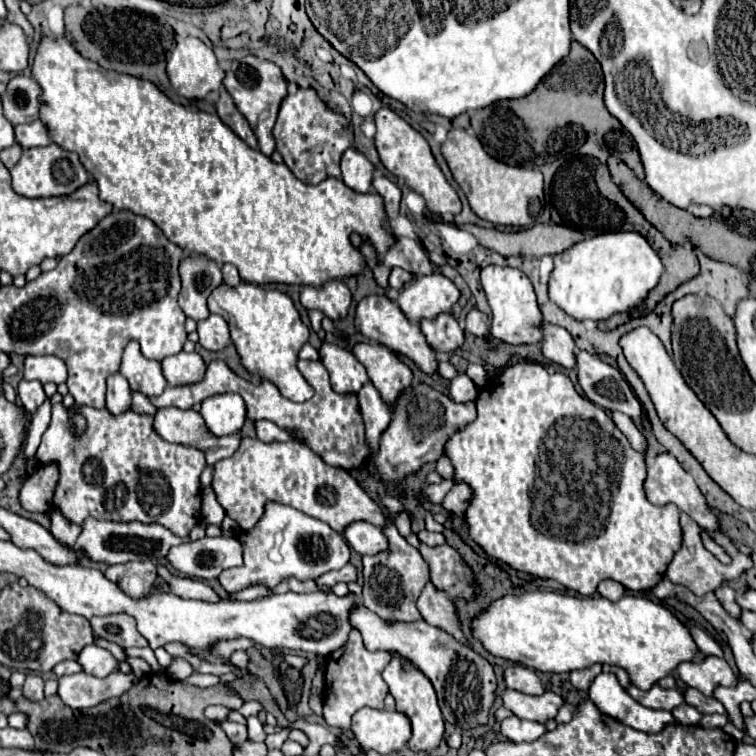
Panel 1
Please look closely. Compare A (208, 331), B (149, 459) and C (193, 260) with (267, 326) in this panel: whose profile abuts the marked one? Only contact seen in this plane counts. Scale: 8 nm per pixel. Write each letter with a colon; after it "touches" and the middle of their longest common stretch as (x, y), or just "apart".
A: touches (226, 323)
B: apart
C: touches (209, 295)

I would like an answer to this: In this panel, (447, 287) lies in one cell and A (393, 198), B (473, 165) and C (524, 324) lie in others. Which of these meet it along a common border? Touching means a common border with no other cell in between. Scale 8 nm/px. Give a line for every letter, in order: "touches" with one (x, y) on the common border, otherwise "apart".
A: apart
B: apart
C: apart

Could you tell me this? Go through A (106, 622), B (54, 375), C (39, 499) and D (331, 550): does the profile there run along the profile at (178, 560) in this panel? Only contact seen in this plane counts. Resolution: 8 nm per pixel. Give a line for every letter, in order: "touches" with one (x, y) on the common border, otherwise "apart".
A: apart
B: apart
C: apart
D: touches (241, 558)

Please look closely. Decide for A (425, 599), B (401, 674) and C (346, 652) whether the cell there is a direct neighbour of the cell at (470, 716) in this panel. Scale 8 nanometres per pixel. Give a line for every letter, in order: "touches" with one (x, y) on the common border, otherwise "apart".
A: touches (444, 631)
B: touches (427, 678)
C: touches (364, 644)

